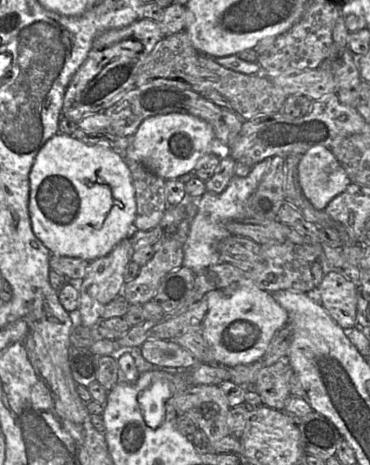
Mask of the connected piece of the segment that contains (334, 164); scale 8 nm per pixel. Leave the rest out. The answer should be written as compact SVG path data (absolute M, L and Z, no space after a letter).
M314 146L301 156L298 180L303 194L318 210L343 193L351 181L335 155L327 147Z

